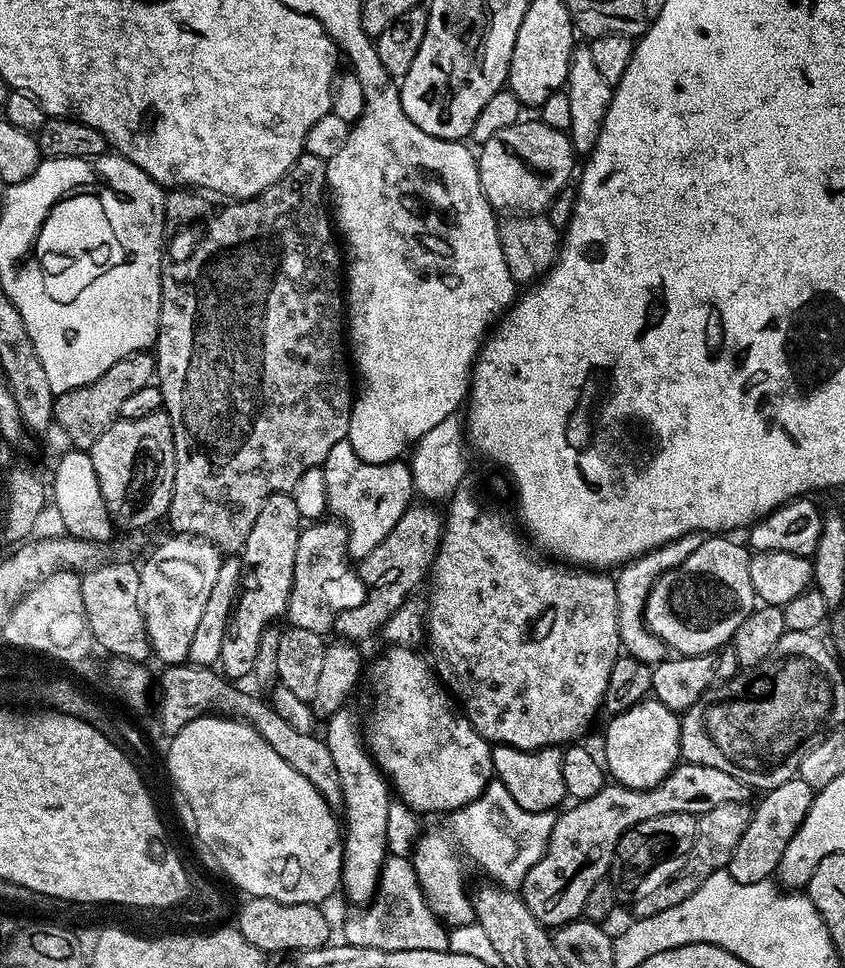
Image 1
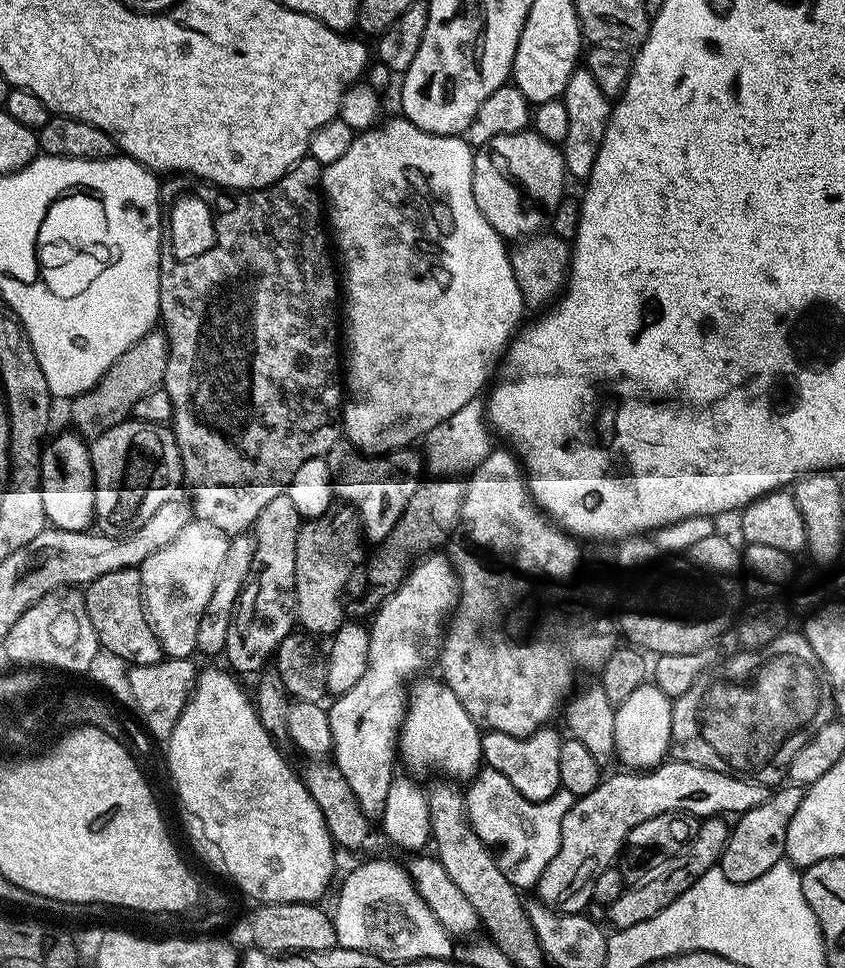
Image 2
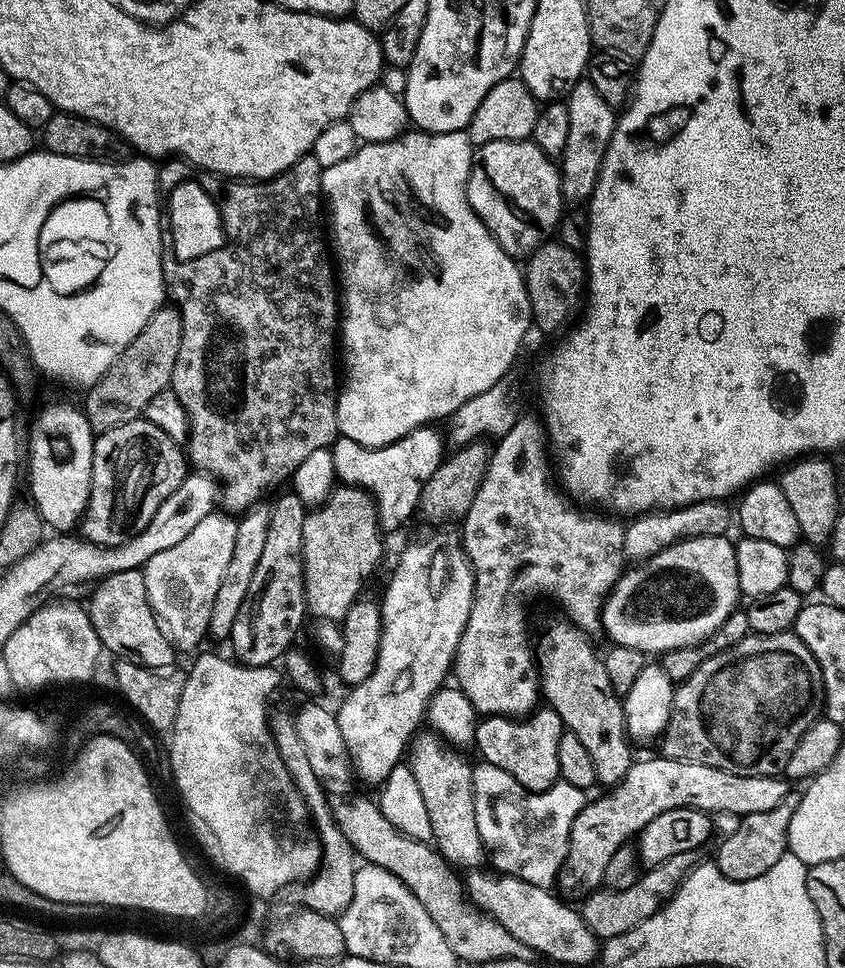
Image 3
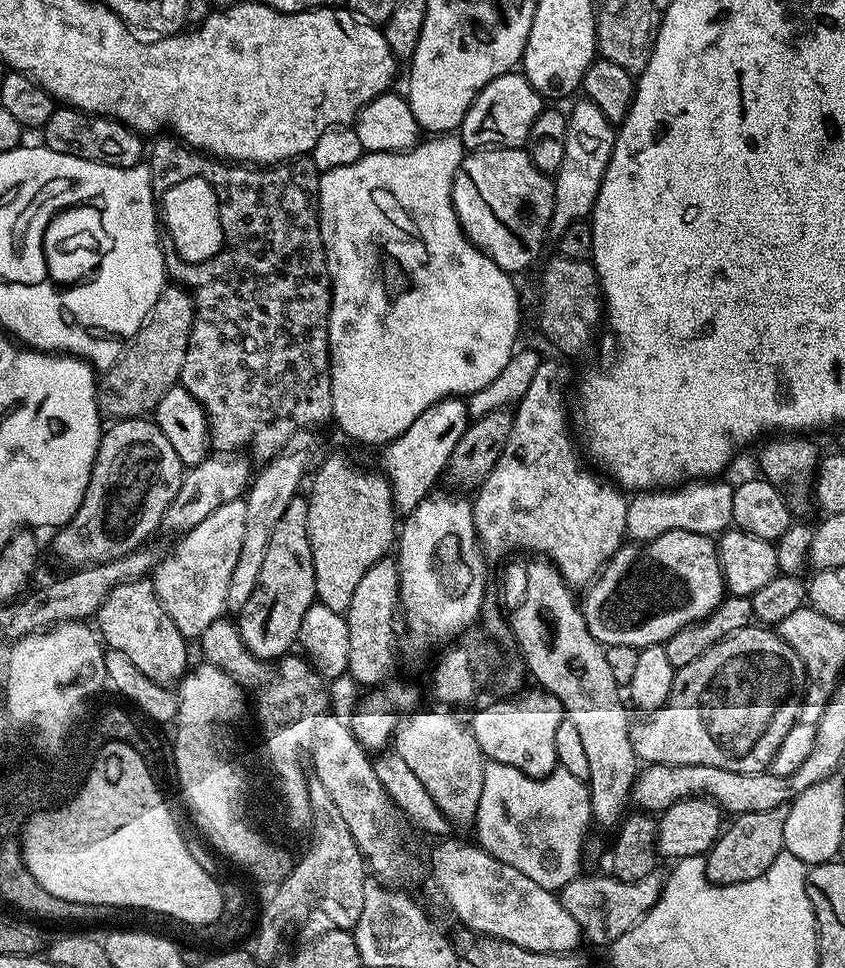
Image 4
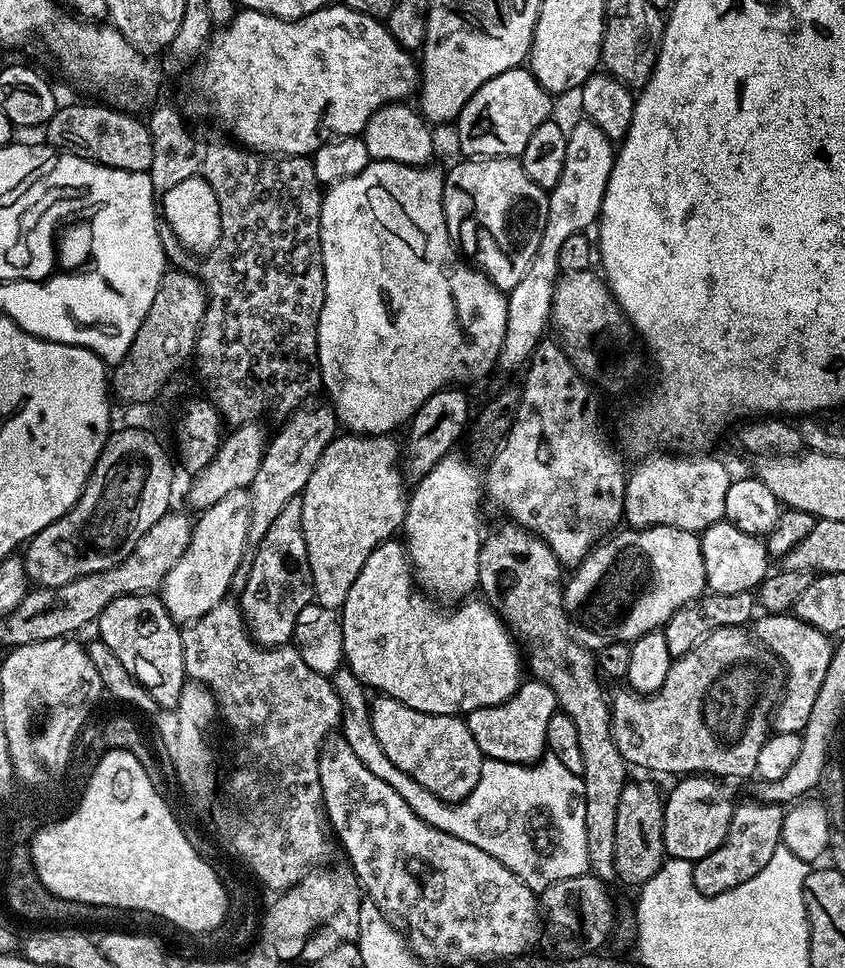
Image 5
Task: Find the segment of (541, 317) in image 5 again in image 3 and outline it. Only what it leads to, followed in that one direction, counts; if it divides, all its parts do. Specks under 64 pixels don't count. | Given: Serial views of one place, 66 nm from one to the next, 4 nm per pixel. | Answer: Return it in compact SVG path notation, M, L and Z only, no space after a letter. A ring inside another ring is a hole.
M586 78L580 79L569 90L566 103L570 110L570 134L566 138L566 150L558 158L561 194L565 201L584 202L592 195L600 177L600 167L610 146L610 138L616 128L618 116Z

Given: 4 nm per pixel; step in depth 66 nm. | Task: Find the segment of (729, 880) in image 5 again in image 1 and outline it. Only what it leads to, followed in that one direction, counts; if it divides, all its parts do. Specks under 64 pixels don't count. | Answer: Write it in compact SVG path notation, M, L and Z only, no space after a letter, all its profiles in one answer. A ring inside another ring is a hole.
M793 778L782 782L782 786L774 786L763 793L764 796L752 808L752 817L746 826L746 834L738 838L738 846L734 850L732 860L726 871L734 878L734 882L755 886L765 883L768 876L780 867L780 859L790 846L790 838L802 826L806 814L812 805L814 790L805 780Z

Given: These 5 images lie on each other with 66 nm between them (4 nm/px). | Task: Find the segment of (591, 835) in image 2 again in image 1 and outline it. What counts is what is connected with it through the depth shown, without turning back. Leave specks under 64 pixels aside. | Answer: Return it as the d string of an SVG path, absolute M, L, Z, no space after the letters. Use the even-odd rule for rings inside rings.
M687 762L677 764L674 771L653 788L627 788L625 784L605 783L604 788L598 790L598 794L594 794L594 798L577 800L571 805L573 808L565 807L557 815L544 856L538 858L538 862L534 862L534 866L526 874L522 885L522 895L530 914L534 914L534 918L538 918L538 922L549 930L558 929L572 920L581 919L586 906L586 897L589 896L590 890L594 890L594 886L598 886L600 880L609 875L612 862L616 859L616 847L626 834L626 830L630 830L635 824L646 822L650 818L662 818L662 814L690 814L699 818L705 812L714 810L723 804L745 803L749 799L748 795L750 795L748 785L743 784L738 778L734 778L734 774L714 770L714 766Z

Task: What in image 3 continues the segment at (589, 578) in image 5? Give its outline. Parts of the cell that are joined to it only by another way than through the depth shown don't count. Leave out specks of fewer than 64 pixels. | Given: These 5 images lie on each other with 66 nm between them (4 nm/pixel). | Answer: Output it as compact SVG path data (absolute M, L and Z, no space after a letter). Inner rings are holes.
M717 534L715 536L691 536L685 540L677 540L676 543L666 546L658 554L641 559L633 566L625 567L621 572L619 578L616 579L616 585L608 591L608 596L604 600L604 607L600 610L599 627L604 628L604 632L609 636L609 641L612 644L621 644L622 646L630 646L634 650L645 654L657 652L663 654L674 650L675 648L685 648L691 644L697 644L704 640L710 634L714 634L721 626L722 622L726 622L726 618L730 618L730 614L737 611L739 600L742 600L742 593L738 586L738 570L736 566L736 546L735 543L724 534Z

